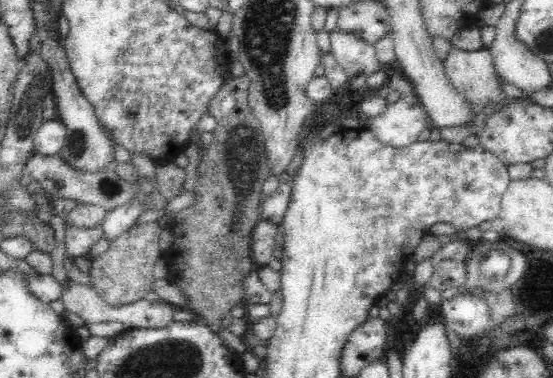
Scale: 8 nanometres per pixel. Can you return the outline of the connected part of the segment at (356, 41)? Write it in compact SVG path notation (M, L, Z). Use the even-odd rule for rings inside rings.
M338 27L329 34L329 39L331 53L337 59L337 62L344 68L349 82L361 75L370 77L374 72L377 72L377 70L383 70L389 75L389 77L391 76L388 72L390 70L389 64L384 65L379 61L379 59L377 59L377 55L375 55L375 49L372 44L361 40L354 34L347 34Z

